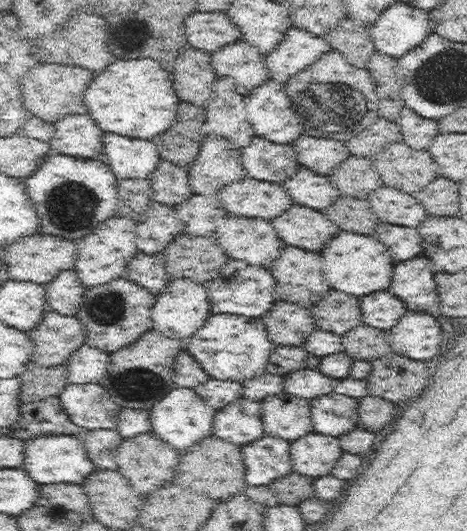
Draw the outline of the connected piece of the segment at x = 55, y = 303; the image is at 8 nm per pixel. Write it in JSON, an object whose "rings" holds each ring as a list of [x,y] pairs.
{"rings":[[[74,270],[62,272],[58,278],[45,285],[49,309],[64,316],[76,317],[80,304],[84,302],[86,290],[86,287],[78,282],[76,274]]]}

